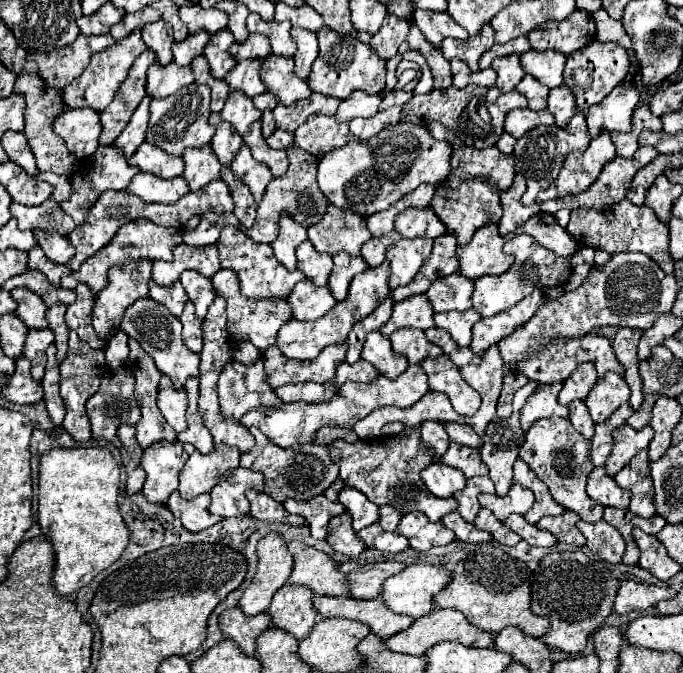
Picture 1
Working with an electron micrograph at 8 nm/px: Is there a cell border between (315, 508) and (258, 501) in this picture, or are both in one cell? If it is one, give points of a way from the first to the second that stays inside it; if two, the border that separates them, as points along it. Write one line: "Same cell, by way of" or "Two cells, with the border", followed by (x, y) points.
Two cells, with the border (284, 504), (284, 507), (286, 508), (286, 511), (288, 511), (288, 513), (302, 516), (304, 519), (306, 519), (307, 524)

